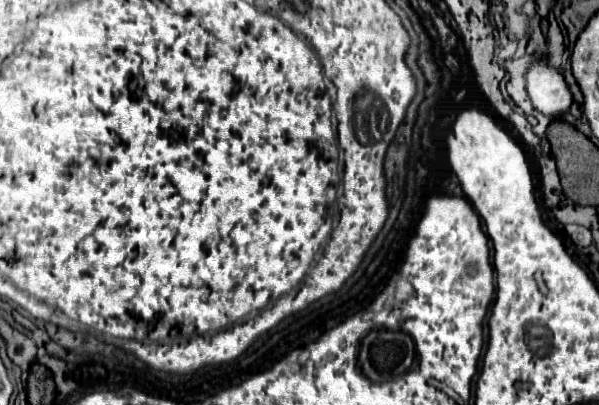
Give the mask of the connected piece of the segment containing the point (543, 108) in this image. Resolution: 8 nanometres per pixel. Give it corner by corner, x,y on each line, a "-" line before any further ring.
538,62
530,68
526,76
526,88
534,108
550,118
560,116
572,104
572,94
564,82
564,76
544,62

